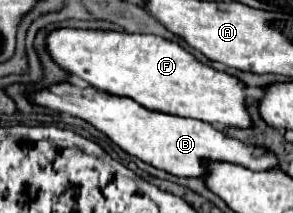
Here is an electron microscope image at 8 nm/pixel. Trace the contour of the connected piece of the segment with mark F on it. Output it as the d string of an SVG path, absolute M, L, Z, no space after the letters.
M61 27L47 33L49 57L67 73L81 77L91 87L131 97L139 105L169 115L201 119L219 127L249 127L251 117L245 109L243 85L227 73L221 73L179 47L157 35L103 31L103 29L71 29Z

